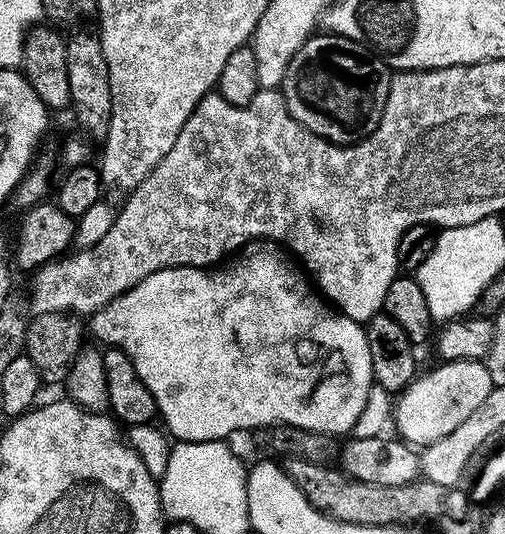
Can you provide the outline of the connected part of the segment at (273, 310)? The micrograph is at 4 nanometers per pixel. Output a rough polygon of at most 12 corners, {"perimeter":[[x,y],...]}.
{"perimeter":[[274,242],[92,314],[177,441],[348,434],[362,322]]}

